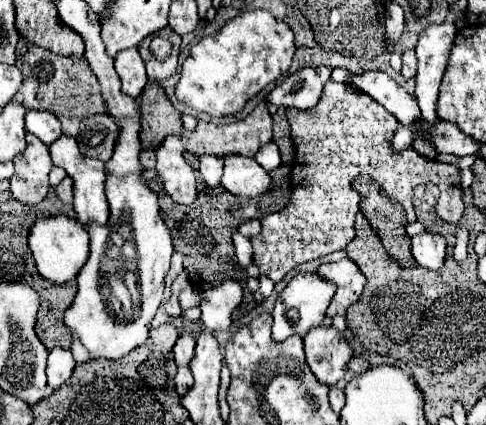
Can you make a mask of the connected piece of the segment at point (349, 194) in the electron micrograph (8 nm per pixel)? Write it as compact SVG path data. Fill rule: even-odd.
M328 81L320 101L312 109L288 109L286 115L296 145L296 161L292 165L292 197L282 211L260 219L262 235L252 239L254 263L260 267L260 273L270 277L274 283L282 281L294 267L332 253L332 249L324 249L324 233L328 233L328 237L344 237L344 233L354 233L354 217L358 209L356 191L350 183L356 175L388 173L388 177L402 181L402 189L396 189L392 197L406 209L408 223L414 223L416 213L412 207L412 193L424 179L432 179L434 173L434 185L440 189L440 197L448 195L448 199L438 201L440 217L448 223L460 221L464 203L458 169L456 173L452 169L450 181L448 163L422 157L414 149L406 149L402 155L396 155L390 149L396 117L366 93L360 93L344 83ZM356 113L372 113L372 117L360 117L360 121L356 121Z

